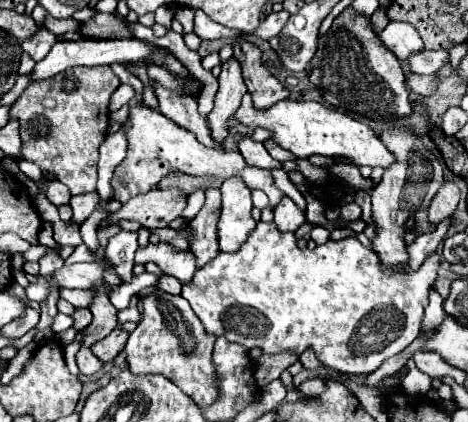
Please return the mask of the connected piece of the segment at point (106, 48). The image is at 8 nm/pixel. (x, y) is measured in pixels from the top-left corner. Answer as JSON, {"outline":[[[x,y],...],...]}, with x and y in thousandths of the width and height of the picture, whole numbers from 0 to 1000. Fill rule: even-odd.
{"outline":[[[248,92],[248,97],[120,97],[107,126],[73,154],[73,168],[64,173],[64,197],[81,197],[90,187],[107,187],[120,173],[132,173],[145,159],[162,154],[239,154],[239,149],[278,149],[295,140],[321,140],[325,107],[316,97],[299,92]]]}

